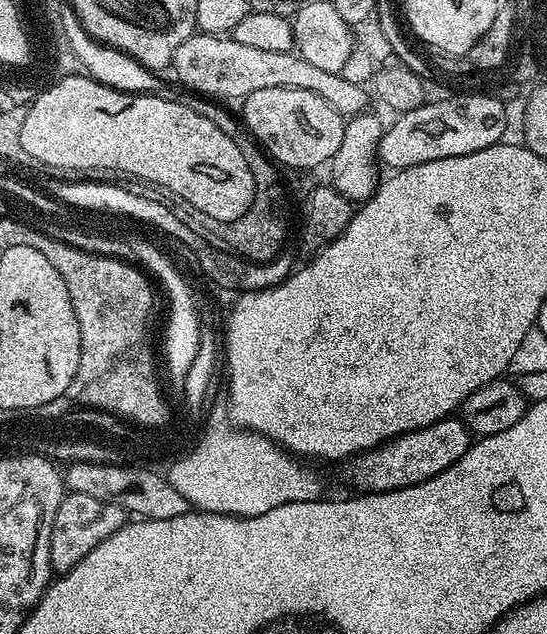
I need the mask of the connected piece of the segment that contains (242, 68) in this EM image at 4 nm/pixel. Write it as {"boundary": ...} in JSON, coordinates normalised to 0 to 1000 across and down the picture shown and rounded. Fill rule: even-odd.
{"boundary":[[[356,50],[342,63],[335,63],[335,69],[320,76],[314,110],[318,120],[338,134],[333,137],[340,144],[384,158],[446,158],[459,151],[459,145],[473,145],[481,139],[554,139],[561,145],[576,145],[576,151],[590,151],[590,158],[598,158],[605,170],[612,170],[612,177],[620,177],[633,189],[647,180],[669,178],[673,167],[667,166],[676,155],[667,136],[642,132],[642,126],[627,126],[623,115],[590,114],[590,107],[554,95],[554,88],[536,79],[495,82],[437,69],[437,63],[424,57],[402,54]]]}

